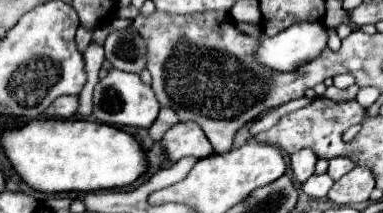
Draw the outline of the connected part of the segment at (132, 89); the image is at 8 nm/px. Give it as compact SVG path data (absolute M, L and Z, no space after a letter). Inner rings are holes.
M111 68L105 78L99 80L93 92L93 114L91 118L111 126L135 126L135 128L149 128L159 114L159 102L153 94L153 88L147 86L139 74L123 72Z

